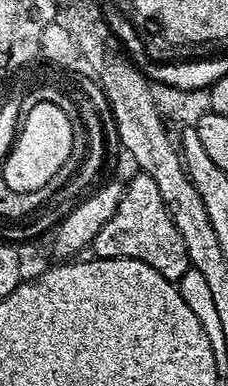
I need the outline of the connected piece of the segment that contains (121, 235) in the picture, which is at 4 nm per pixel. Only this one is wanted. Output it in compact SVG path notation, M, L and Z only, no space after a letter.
M136 173L132 180L127 181L117 211L95 239L95 249L95 254L101 259L137 259L173 281L181 279L190 269L186 245L182 245L182 233L178 233L162 201L162 193L158 193L158 185L143 173Z

